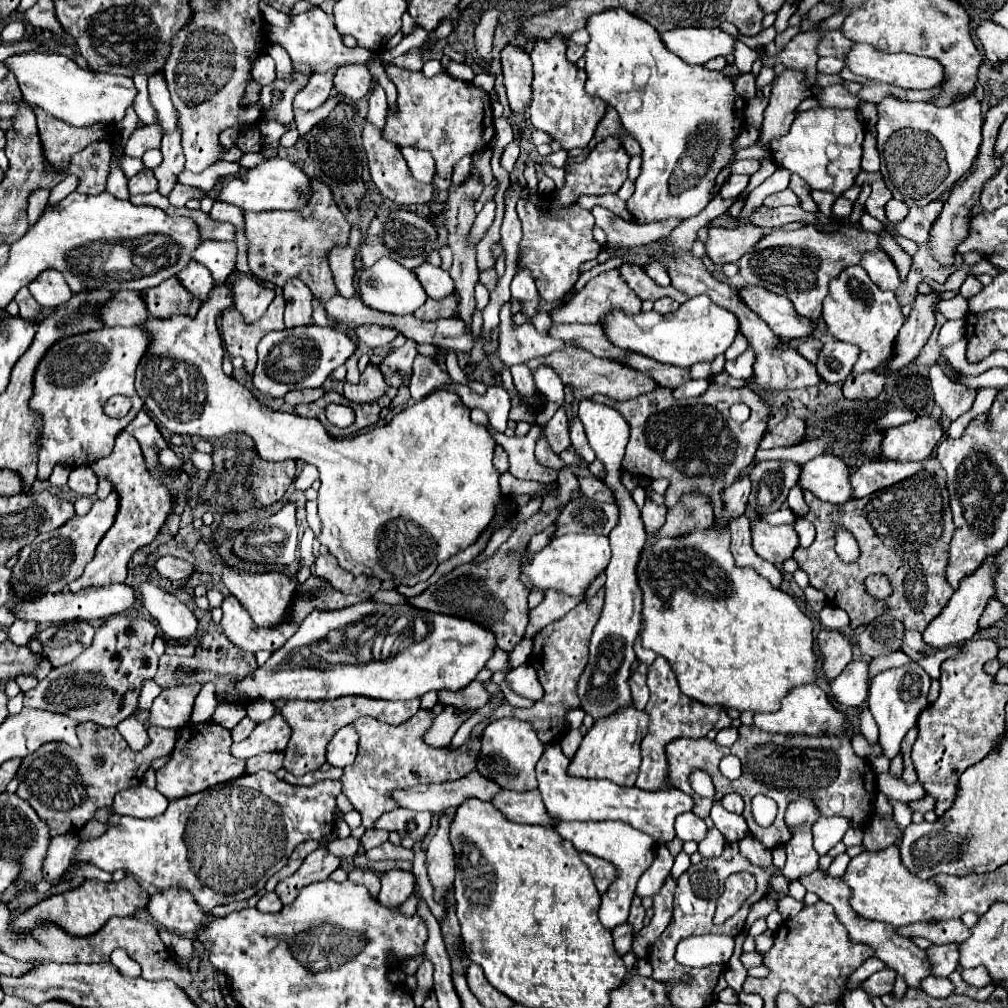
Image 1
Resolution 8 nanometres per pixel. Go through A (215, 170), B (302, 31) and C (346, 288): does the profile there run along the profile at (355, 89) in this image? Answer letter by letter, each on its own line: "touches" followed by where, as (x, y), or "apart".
A: apart
B: touches (353, 63)
C: apart

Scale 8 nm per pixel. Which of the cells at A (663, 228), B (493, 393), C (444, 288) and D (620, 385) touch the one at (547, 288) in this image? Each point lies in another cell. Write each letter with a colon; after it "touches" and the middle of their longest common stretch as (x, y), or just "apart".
A: touches (593, 217)
B: apart
C: apart
D: apart

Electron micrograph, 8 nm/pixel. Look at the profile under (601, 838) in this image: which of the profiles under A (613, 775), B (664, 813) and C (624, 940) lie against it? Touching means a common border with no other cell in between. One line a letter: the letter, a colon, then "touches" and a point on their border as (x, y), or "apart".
A: apart
B: touches (611, 820)
C: touches (619, 924)

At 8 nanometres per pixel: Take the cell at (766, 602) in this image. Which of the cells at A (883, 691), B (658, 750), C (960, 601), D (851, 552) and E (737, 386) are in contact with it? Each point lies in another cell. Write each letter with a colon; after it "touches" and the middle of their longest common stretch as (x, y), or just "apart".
A: apart
B: touches (682, 691)
C: apart
D: apart
E: touches (721, 498)

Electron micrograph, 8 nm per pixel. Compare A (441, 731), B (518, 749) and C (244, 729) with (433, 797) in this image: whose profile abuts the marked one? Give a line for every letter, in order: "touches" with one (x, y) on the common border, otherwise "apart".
A: apart
B: touches (488, 778)
C: apart

